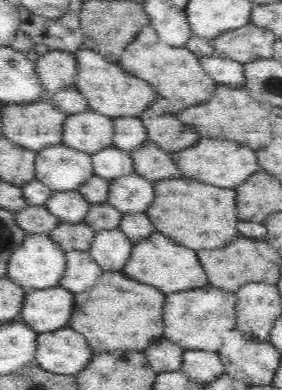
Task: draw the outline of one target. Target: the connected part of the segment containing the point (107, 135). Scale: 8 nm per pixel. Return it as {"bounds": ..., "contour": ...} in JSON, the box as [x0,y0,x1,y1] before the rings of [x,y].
{"bounds":[62,110,114,154],"contour":[[[87,110],[65,119],[62,144],[92,154],[111,147],[113,133],[114,117]]]}

